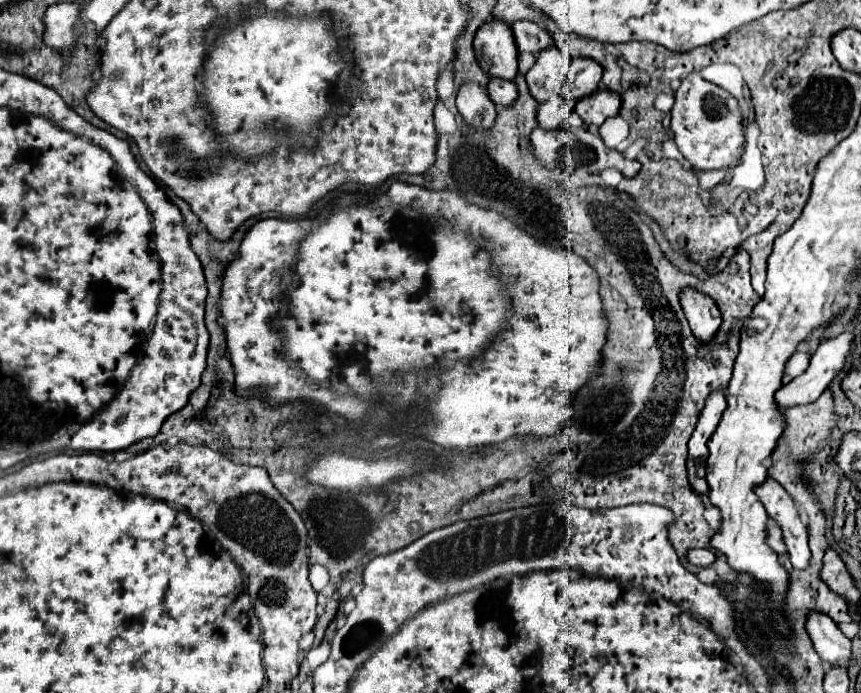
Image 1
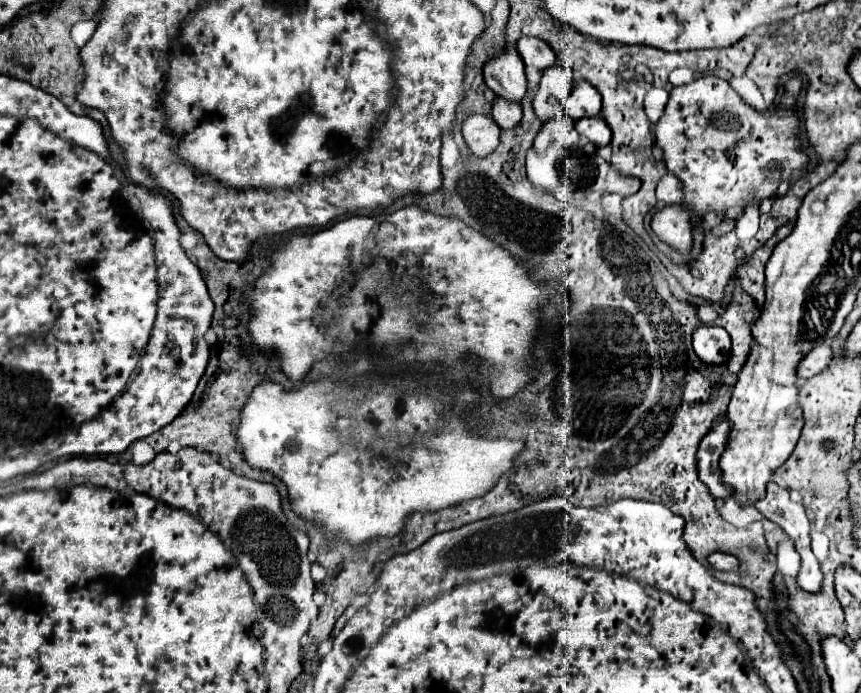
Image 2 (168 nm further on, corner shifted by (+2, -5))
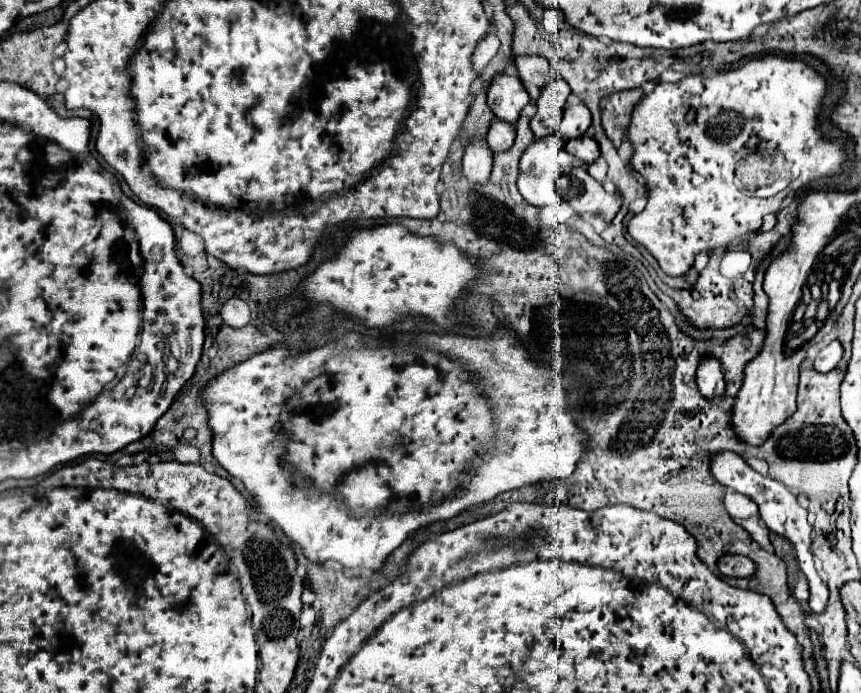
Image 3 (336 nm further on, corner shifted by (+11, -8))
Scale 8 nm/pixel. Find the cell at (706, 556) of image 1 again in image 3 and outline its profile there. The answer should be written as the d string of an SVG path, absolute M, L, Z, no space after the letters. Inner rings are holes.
M723 555L719 559L719 571L725 577L741 579L741 577L751 577L757 571L757 565L745 555Z

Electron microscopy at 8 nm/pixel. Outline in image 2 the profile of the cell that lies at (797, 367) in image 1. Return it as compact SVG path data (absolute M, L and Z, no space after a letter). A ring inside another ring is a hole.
M826 344L816 346L816 348L804 358L804 362L800 362L800 366L798 366L798 378L808 380L808 378L820 374L822 370L828 368L828 364L830 364L832 360L834 360L834 354L832 354L830 346L826 346Z

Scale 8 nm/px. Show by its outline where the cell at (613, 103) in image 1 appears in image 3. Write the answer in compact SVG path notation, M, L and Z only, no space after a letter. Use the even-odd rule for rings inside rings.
M579 137L579 139L571 139L567 141L567 151L571 155L575 155L577 159L581 159L583 163L593 163L599 157L599 145L595 139L591 137Z

